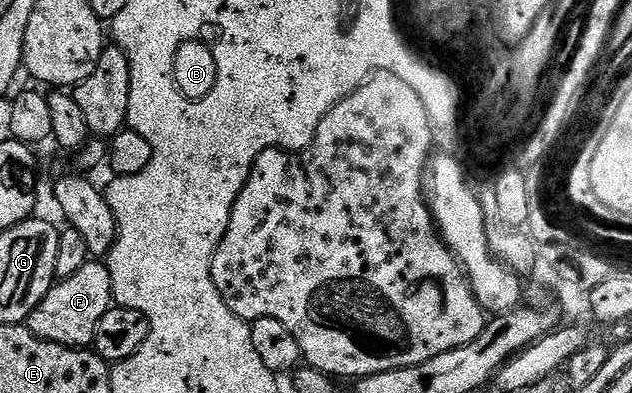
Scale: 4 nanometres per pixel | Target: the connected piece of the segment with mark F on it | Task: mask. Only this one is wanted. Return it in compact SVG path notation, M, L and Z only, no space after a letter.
M89 262L73 274L73 278L65 278L52 284L51 289L41 298L25 323L37 338L57 342L70 348L90 349L95 343L97 322L105 318L105 314L113 307L111 279L106 263Z

